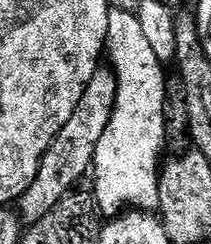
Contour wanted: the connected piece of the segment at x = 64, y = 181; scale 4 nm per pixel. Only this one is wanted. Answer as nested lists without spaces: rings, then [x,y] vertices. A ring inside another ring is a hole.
[[[108,67],[96,69],[94,75],[90,75],[90,83],[86,83],[86,91],[82,91],[82,99],[78,99],[78,107],[74,107],[74,115],[70,115],[66,127],[58,131],[58,135],[44,152],[34,183],[30,183],[28,190],[19,199],[18,216],[21,222],[29,226],[37,225],[60,200],[79,186],[76,184],[87,173],[89,176],[96,160],[98,139],[106,135],[106,127],[110,123],[110,115],[114,111],[114,103],[117,99],[116,74]]]

